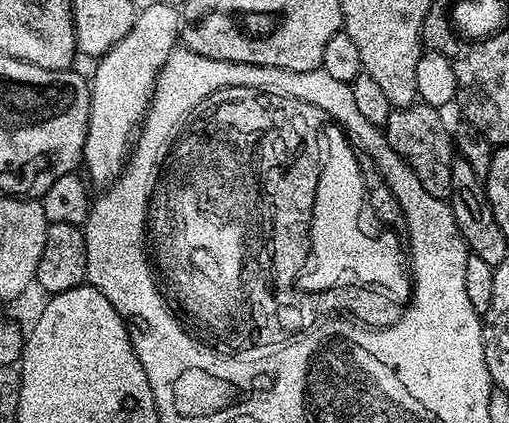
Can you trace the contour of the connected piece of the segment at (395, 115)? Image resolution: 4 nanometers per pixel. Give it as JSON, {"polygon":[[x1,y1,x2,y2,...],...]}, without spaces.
{"polygon":[[415,104,391,109,384,127,388,144,396,148,399,156,416,172,420,184,424,184,432,196,449,199,452,188,452,164,456,157,456,147,451,131,446,131,446,122,441,118,439,107]]}

